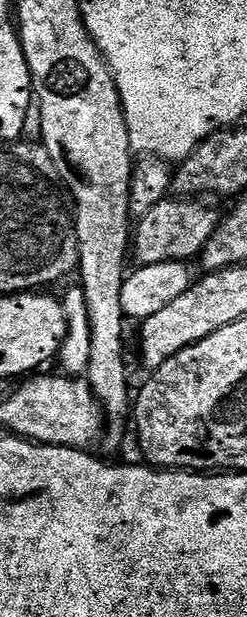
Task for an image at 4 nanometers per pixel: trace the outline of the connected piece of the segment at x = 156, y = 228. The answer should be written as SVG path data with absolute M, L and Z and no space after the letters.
M164 199L142 214L139 230L133 233L133 249L139 252L139 265L152 265L162 261L183 261L202 250L209 234L219 224L220 214L215 214L199 199Z

